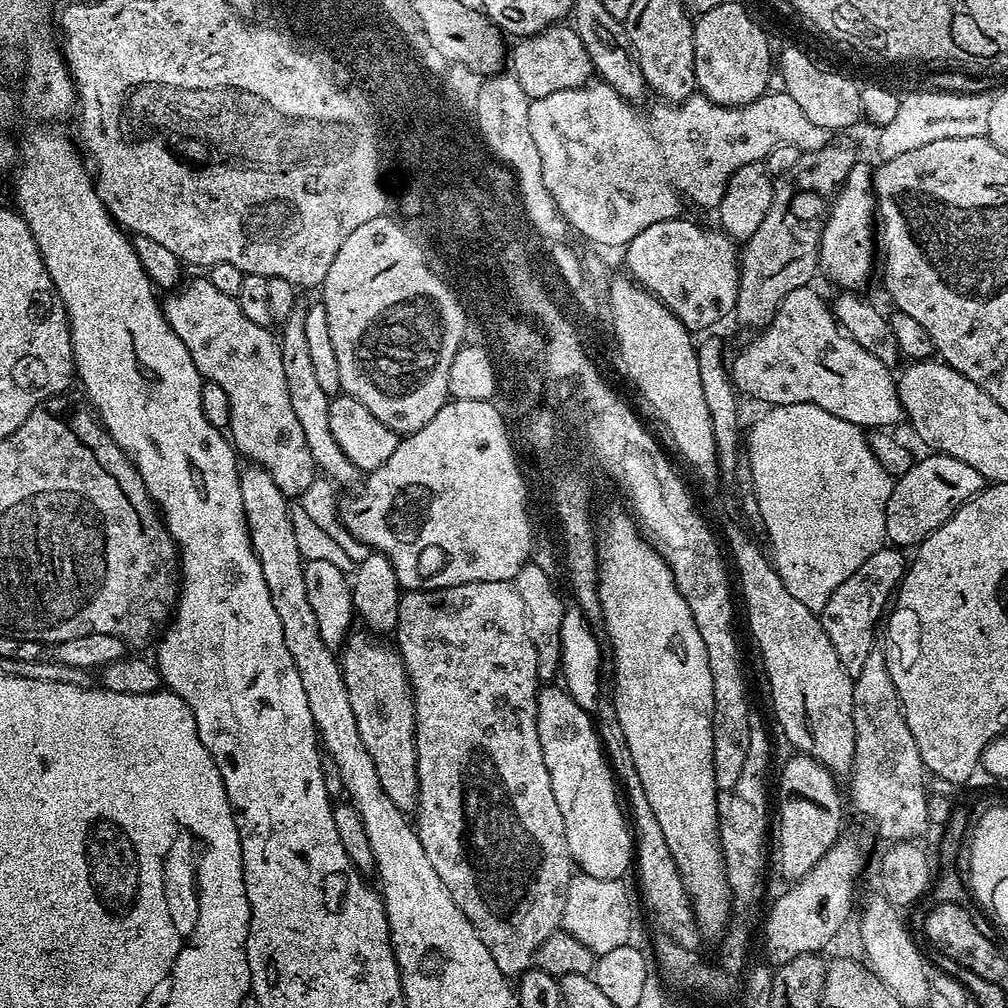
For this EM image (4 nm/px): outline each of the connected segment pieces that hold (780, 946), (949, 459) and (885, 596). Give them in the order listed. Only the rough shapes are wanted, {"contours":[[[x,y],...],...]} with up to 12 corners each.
{"contours":[[[844,834],[762,920],[773,965],[819,953],[852,912],[863,846]],[[927,454],[893,483],[886,534],[919,546],[984,491],[974,466]],[[885,546],[818,613],[853,678],[874,650],[904,579],[906,556]]]}

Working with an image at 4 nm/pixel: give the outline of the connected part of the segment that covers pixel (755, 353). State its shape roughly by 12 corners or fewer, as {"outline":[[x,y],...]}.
{"outline":[[815,287],[730,360],[737,393],[865,430],[905,419],[893,369]]}

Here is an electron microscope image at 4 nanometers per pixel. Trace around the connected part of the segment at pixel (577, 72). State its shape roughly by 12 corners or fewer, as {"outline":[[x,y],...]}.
{"outline":[[561,22],[510,48],[529,101],[593,79],[582,38]]}

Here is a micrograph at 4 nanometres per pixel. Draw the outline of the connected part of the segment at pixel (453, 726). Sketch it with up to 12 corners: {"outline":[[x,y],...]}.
{"outline":[[507,580],[408,590],[414,827],[498,970],[574,875]]}

